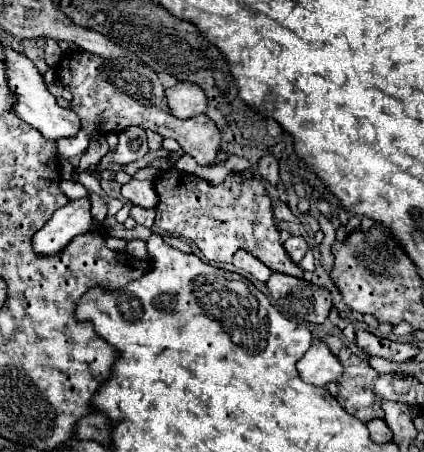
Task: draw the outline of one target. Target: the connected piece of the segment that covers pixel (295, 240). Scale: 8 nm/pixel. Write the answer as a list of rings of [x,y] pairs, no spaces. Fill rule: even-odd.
[[[290,236],[282,246],[284,246],[284,250],[288,252],[288,256],[290,256],[290,260],[294,264],[298,264],[302,260],[302,256],[306,254],[306,250],[308,250],[308,246],[306,246],[302,236]]]

